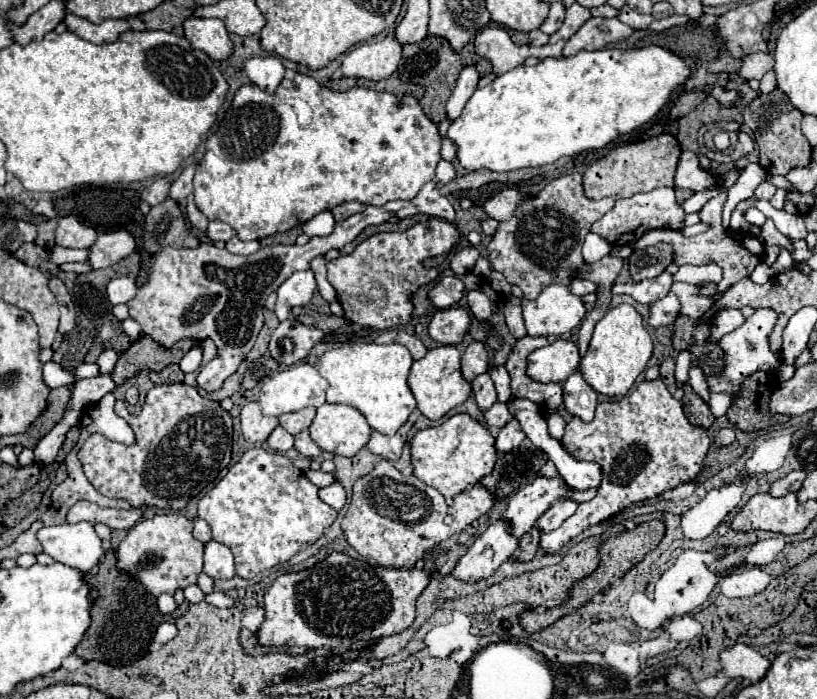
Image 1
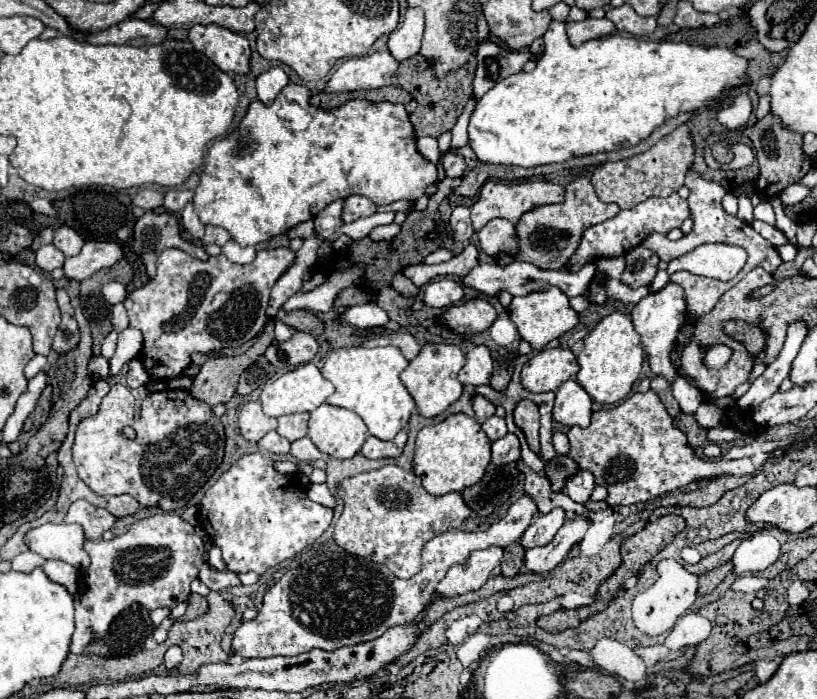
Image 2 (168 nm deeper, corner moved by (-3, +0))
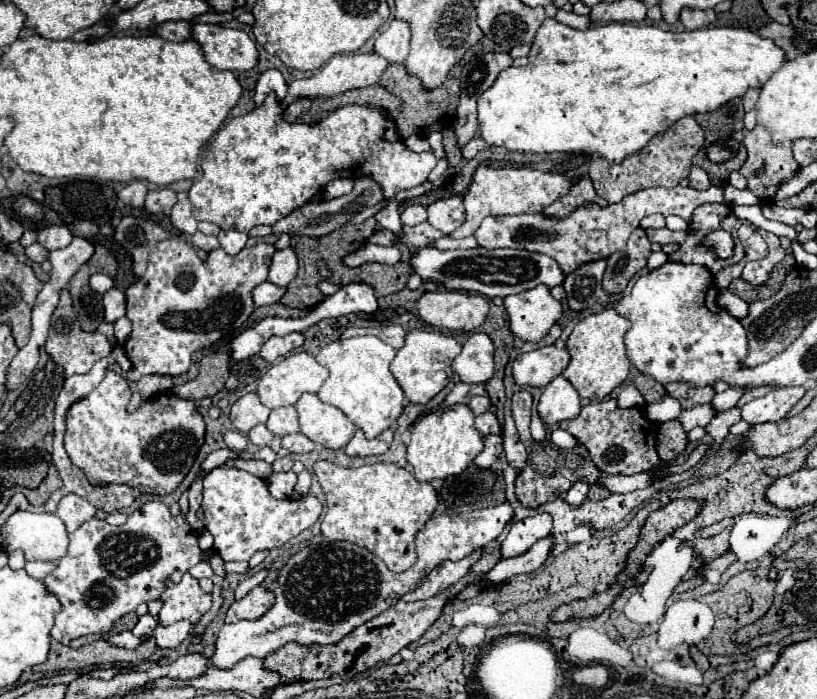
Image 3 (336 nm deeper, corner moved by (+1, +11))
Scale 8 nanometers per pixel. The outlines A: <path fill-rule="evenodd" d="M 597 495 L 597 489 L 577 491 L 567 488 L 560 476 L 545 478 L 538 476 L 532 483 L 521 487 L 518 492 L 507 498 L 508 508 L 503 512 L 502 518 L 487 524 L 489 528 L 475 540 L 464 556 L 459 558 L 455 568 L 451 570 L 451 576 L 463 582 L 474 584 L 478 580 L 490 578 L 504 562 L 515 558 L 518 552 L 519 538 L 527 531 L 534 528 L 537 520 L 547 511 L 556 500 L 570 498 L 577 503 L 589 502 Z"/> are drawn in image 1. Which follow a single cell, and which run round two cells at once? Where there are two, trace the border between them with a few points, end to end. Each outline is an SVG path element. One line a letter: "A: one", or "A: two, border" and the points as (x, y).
A: two, border (501, 519), (508, 524), (507, 530), (518, 539)

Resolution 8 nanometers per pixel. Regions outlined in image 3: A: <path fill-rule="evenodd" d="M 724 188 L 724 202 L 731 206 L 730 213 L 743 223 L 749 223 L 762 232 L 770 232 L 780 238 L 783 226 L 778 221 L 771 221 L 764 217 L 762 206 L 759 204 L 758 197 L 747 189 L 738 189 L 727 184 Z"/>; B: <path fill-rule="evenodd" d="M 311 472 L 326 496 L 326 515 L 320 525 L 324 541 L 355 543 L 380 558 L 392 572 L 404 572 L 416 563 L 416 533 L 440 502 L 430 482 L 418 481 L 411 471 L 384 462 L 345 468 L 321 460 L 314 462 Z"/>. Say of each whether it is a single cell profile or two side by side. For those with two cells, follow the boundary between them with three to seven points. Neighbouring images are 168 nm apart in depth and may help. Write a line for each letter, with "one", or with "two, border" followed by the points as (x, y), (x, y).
A: two, border (759, 204), (734, 204), (731, 206)
B: one

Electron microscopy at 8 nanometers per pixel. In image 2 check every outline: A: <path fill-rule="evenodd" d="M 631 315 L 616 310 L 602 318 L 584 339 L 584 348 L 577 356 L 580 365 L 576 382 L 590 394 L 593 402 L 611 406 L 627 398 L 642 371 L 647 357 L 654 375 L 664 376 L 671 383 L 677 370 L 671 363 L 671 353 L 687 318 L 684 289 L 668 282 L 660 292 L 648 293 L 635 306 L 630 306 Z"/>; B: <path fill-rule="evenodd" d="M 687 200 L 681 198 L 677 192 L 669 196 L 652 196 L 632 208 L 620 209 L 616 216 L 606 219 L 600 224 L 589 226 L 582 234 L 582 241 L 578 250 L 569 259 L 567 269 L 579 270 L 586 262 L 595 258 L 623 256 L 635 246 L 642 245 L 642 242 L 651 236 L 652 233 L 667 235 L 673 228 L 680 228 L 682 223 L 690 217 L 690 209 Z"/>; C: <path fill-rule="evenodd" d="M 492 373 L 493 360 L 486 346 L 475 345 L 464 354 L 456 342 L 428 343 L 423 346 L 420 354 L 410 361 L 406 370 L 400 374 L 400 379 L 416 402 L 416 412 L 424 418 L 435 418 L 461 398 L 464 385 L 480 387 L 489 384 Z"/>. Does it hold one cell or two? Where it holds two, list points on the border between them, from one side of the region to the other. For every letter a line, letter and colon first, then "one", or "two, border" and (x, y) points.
A: two, border (631, 315), (631, 322), (640, 337), (641, 346), (646, 356)
B: one
C: two, border (465, 354), (463, 365), (457, 374), (457, 379), (463, 385)

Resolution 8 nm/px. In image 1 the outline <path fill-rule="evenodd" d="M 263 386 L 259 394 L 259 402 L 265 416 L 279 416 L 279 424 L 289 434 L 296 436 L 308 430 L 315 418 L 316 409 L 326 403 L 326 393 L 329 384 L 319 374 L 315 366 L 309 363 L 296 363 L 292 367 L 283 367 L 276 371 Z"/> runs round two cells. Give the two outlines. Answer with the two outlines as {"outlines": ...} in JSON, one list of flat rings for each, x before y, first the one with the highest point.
{"outlines":[[[300,362,292,365,292,367,283,367,276,372,275,376,271,376,261,386,259,402,263,408,263,415,282,416,282,414,297,412,302,408,313,407,317,409,321,404,326,403,329,384,312,364]],[[313,407,302,408,297,412,290,412,279,416,279,424,284,430,287,430,289,434,296,436,304,430,308,430,315,418,316,409]]]}

